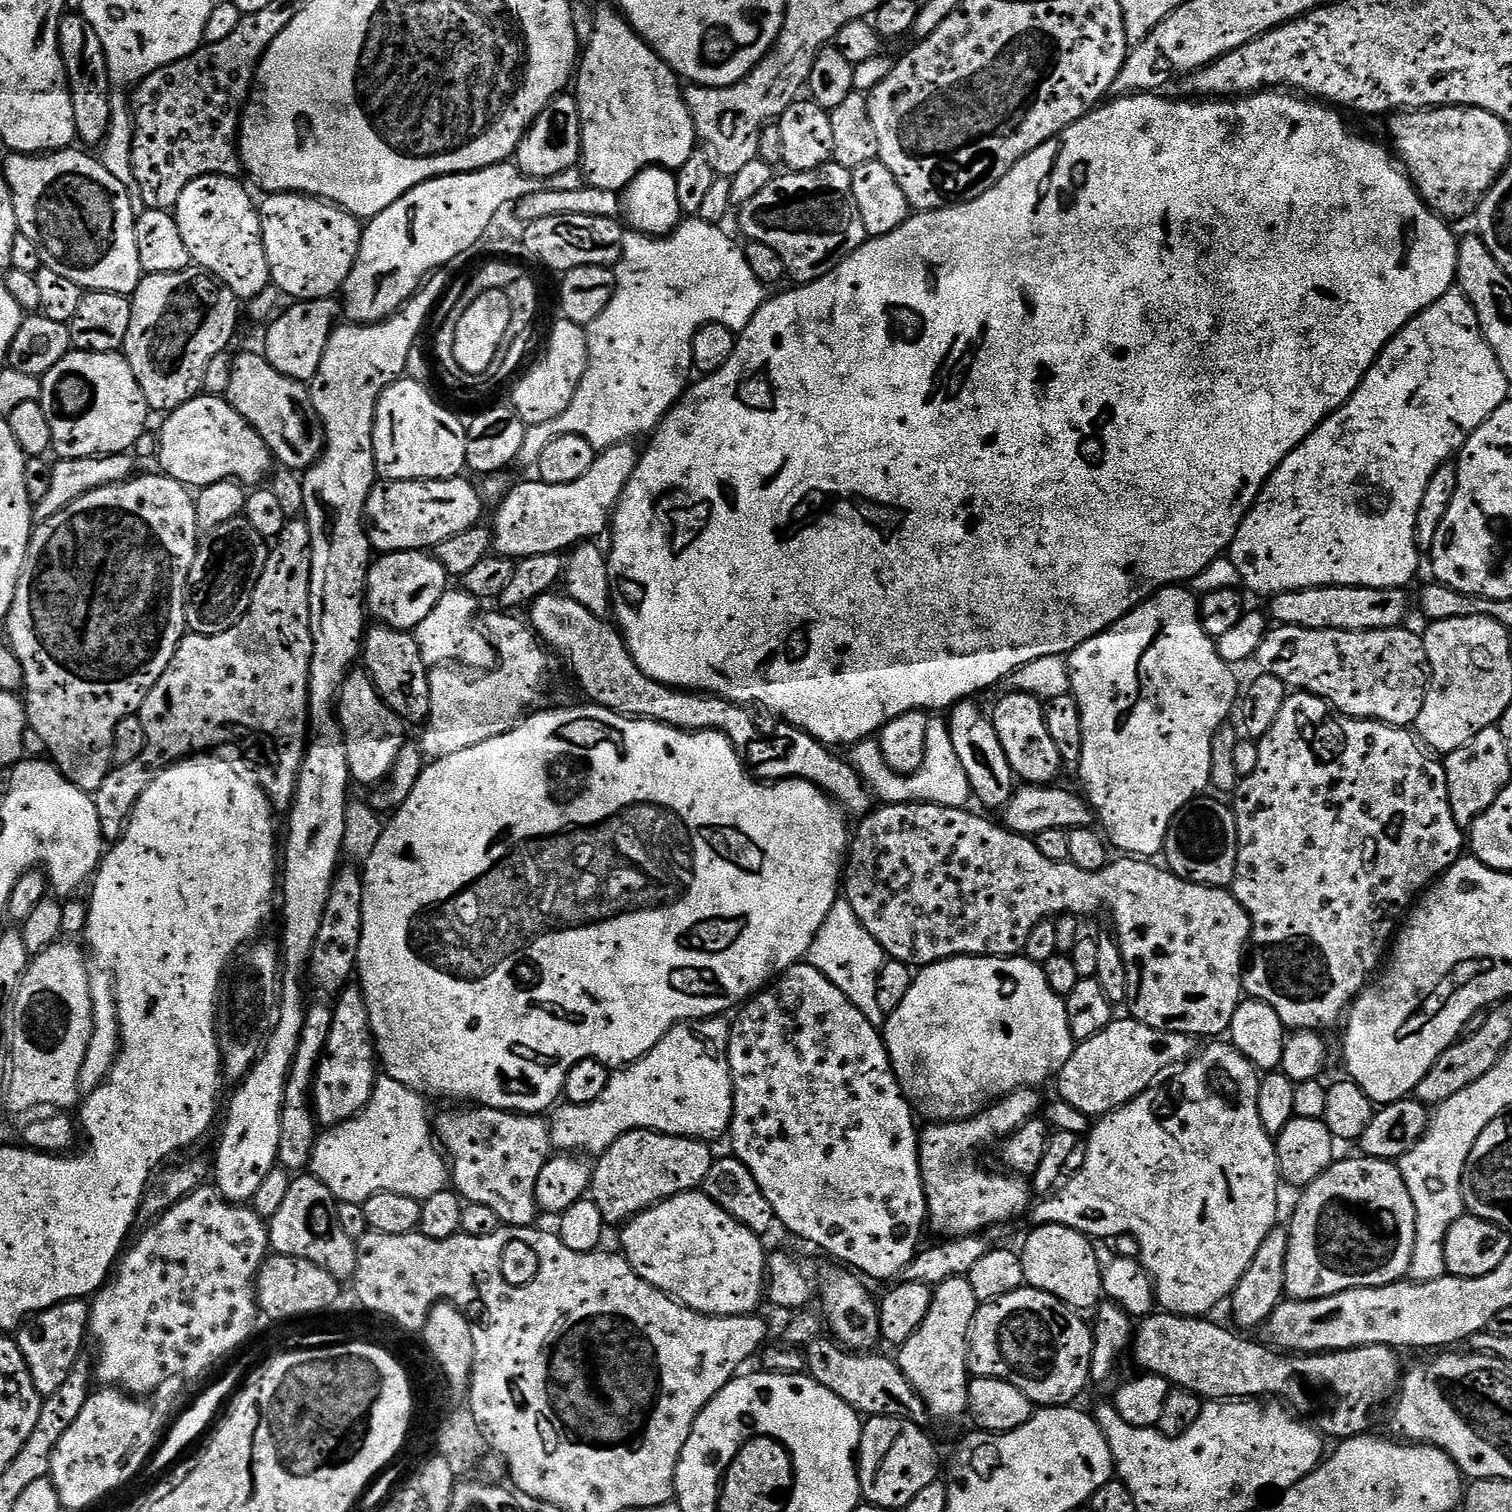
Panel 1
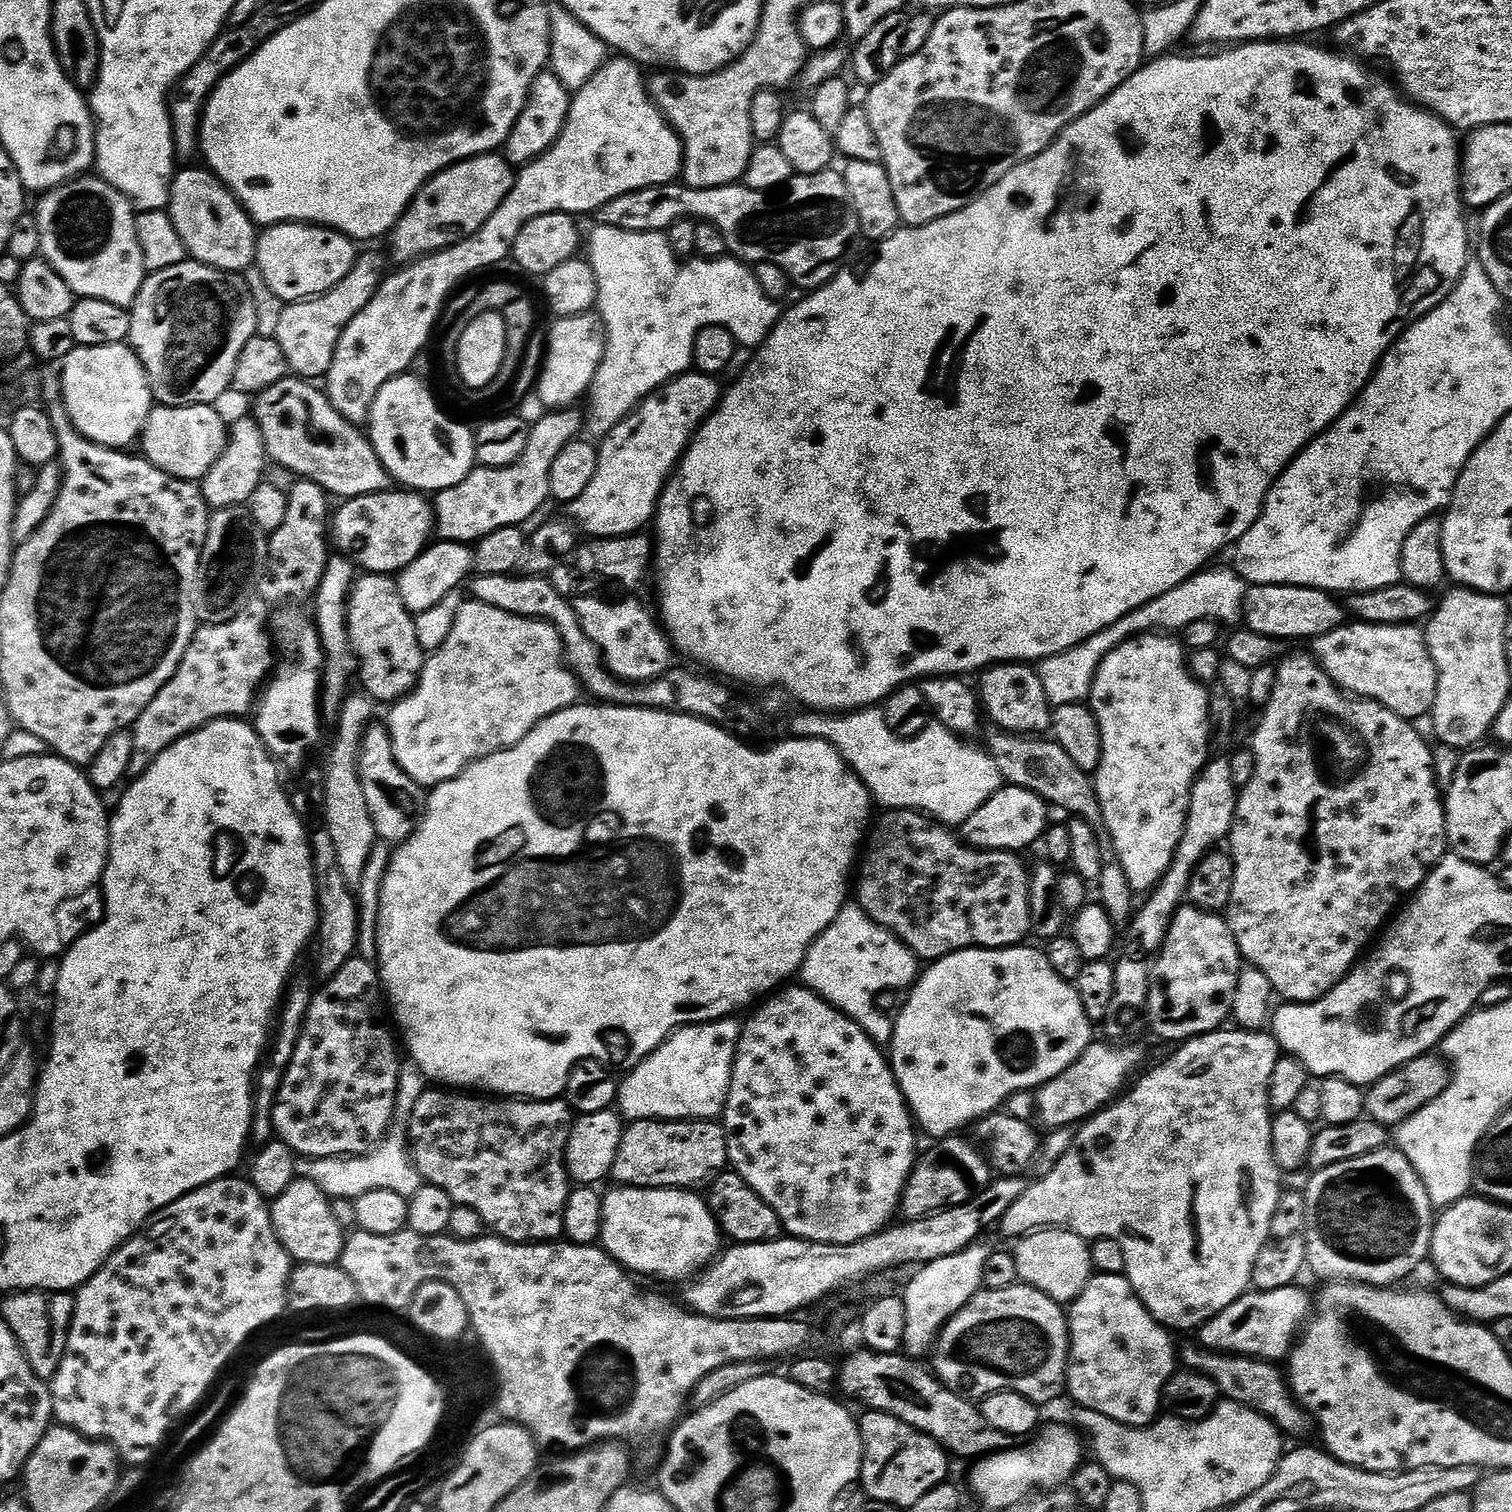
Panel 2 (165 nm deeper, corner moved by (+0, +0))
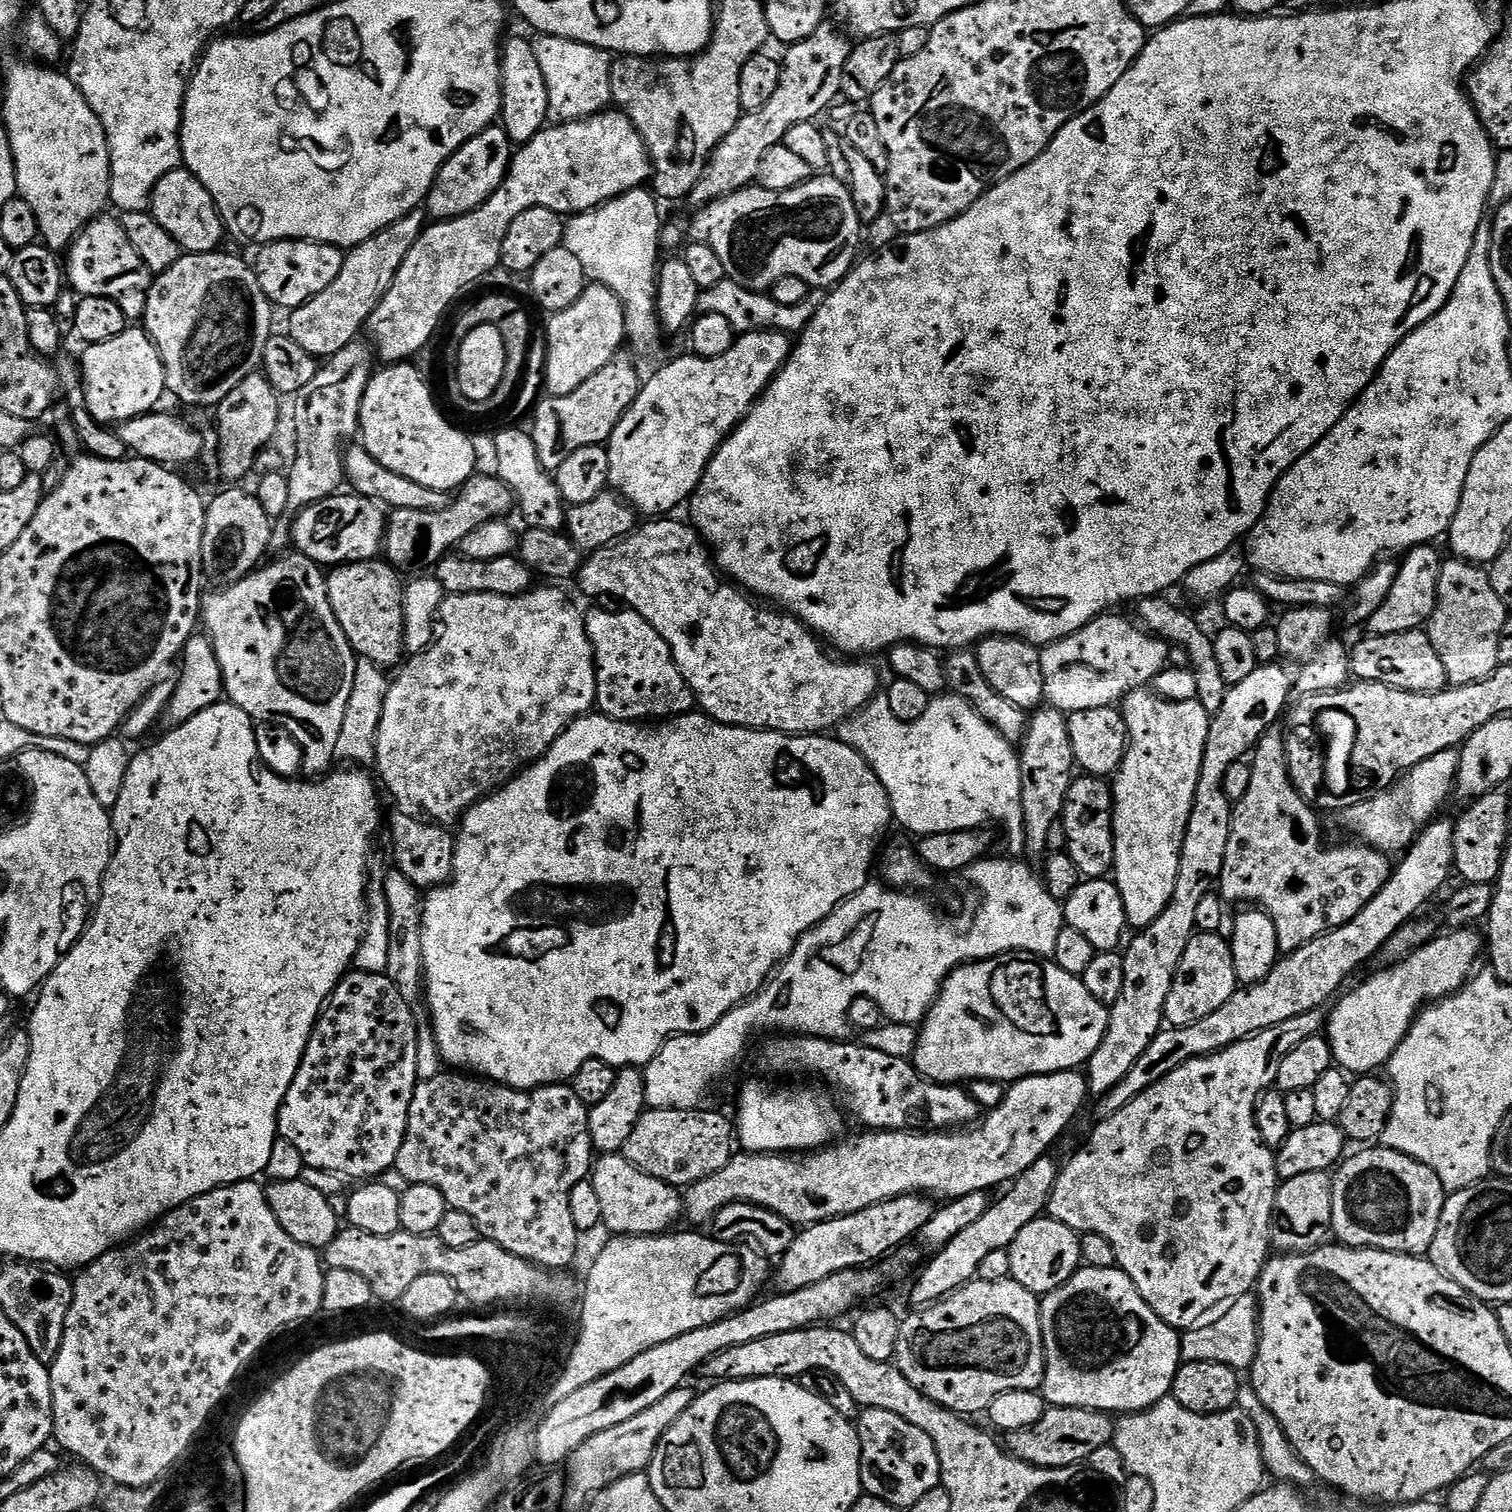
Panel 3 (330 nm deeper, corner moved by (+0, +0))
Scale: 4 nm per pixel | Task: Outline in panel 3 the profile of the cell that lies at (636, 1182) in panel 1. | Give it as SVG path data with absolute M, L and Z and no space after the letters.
M648 1108L638 1118L630 1138L626 1138L622 1155L639 1172L673 1186L691 1186L710 1178L710 1174L718 1174L734 1155L734 1124L720 1112L704 1111Z

